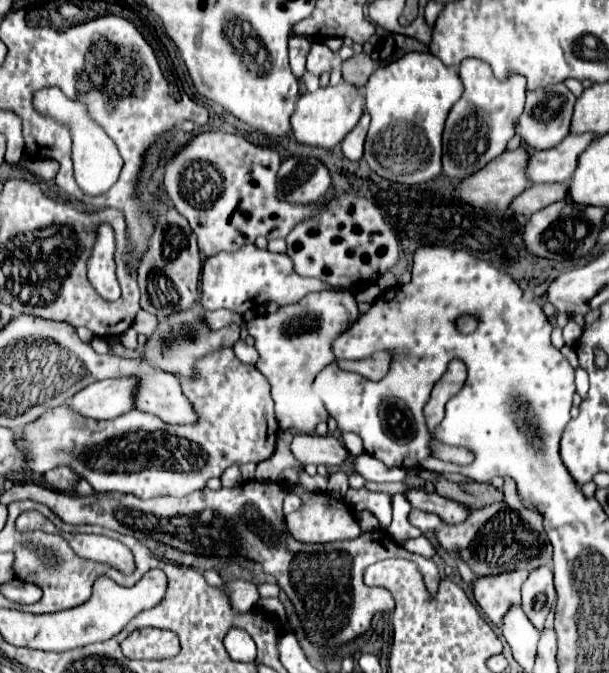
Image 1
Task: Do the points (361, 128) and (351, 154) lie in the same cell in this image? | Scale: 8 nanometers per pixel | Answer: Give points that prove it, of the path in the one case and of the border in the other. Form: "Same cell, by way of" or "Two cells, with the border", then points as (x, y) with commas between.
Same cell, by way of (355, 141)

